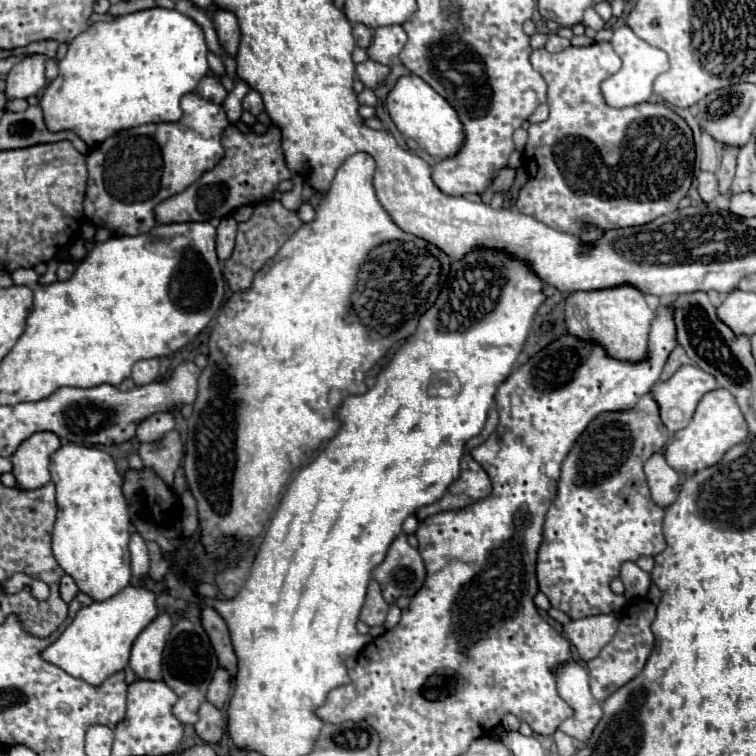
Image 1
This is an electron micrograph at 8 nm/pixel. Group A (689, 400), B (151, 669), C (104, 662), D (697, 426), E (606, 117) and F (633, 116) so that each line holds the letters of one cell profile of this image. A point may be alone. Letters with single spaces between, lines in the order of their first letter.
A
B
C
D
E F

